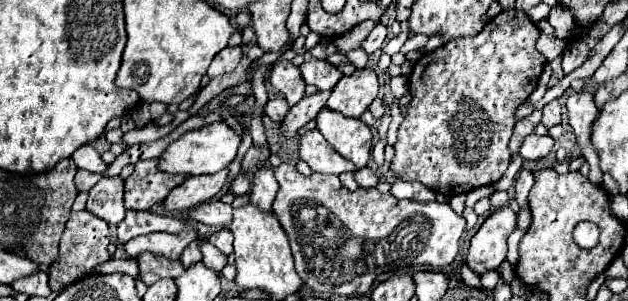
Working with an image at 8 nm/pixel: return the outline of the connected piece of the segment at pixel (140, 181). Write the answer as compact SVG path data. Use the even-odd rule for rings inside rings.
M159 159L137 161L131 177L125 179L125 207L135 211L147 211L155 203L161 203L169 191L181 185L189 175L171 175L159 169Z

